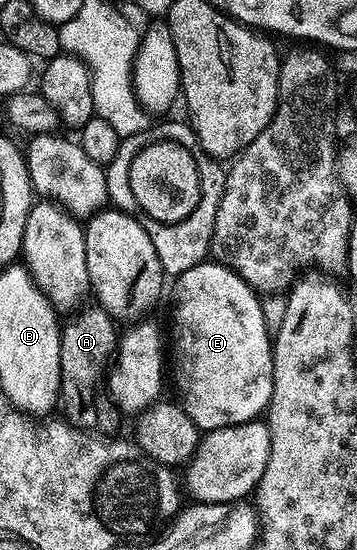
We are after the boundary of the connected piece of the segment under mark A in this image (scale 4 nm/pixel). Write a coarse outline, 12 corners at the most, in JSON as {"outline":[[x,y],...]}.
{"outline":[[96,304],[61,326],[59,410],[109,436],[119,330]]}

